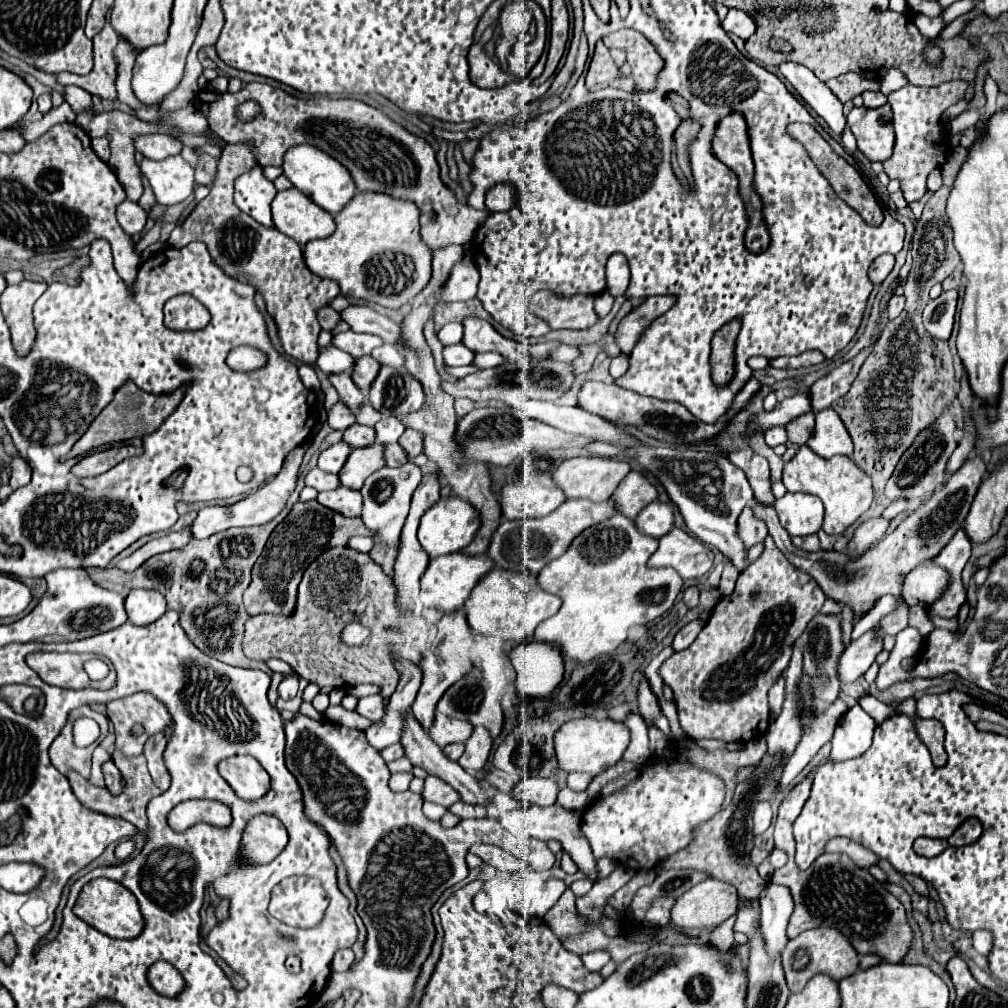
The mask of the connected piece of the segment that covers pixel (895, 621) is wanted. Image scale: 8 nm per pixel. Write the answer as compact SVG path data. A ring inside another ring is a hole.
M902 603L894 613L890 613L888 617L884 617L884 619L880 621L882 631L888 633L888 635L900 633L906 625L908 625L908 605L906 605L906 603Z

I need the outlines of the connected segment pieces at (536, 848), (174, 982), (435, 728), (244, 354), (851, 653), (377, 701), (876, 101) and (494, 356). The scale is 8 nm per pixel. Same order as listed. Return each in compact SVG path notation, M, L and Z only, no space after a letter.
M532 841L532 869L546 871L554 865L554 853L546 847L544 841Z
M154 963L148 971L148 981L154 989L158 989L158 993L168 997L178 995L184 987L182 975L170 963Z
M436 713L434 723L432 723L428 733L430 733L430 737L432 737L432 741L436 745L446 747L450 743L466 741L470 737L470 733L472 733L472 725L468 721L460 721L460 719Z
M236 347L234 353L228 355L228 365L238 371L258 369L264 361L266 357L258 349L252 349L252 347Z
M868 631L860 639L852 641L838 659L838 669L836 669L838 681L852 683L858 677L862 677L880 651L882 651L882 637L874 631Z
M370 695L370 697L362 697L358 701L356 711L370 719L370 721L380 721L384 717L384 707L382 707L382 697L380 695Z
M864 91L862 99L864 107L882 107L886 103L886 95L882 95L880 91Z
M478 353L474 357L474 361L472 361L472 365L480 367L480 369L484 369L484 367L498 367L500 363L504 363L504 359L498 357L498 353Z

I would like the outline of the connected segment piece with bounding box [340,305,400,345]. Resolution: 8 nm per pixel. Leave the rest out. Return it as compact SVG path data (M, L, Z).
M350 305L340 315L350 325L352 331L380 335L384 339L384 343L398 345L398 339L400 339L400 327L398 327L398 323L394 323L388 317L376 313L374 309L366 307L366 305Z

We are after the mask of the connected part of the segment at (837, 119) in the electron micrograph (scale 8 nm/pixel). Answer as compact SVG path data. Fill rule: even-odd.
M786 61L786 63L780 63L778 69L786 77L786 81L796 89L796 93L828 123L828 127L834 131L834 135L840 137L846 127L846 117L842 113L842 103L826 87L826 83L820 81L802 63Z

